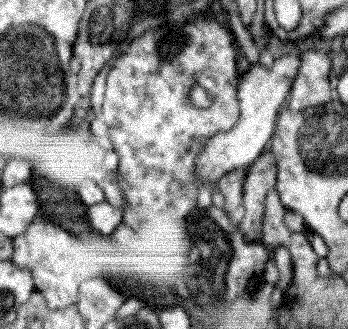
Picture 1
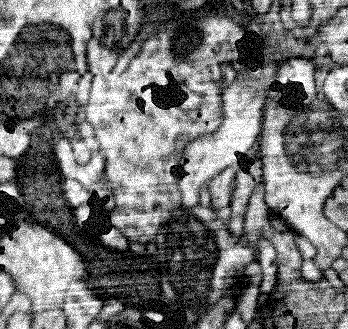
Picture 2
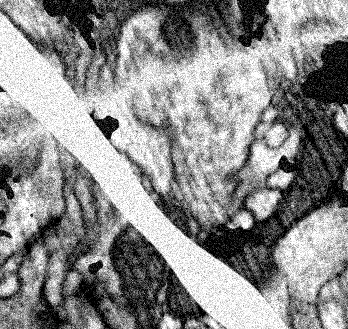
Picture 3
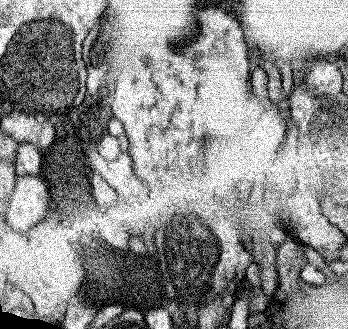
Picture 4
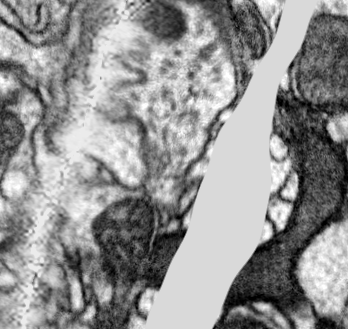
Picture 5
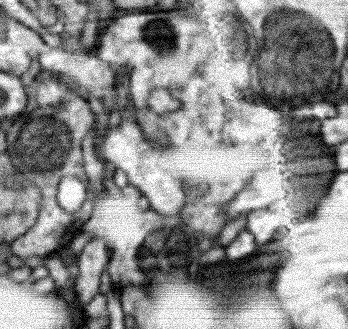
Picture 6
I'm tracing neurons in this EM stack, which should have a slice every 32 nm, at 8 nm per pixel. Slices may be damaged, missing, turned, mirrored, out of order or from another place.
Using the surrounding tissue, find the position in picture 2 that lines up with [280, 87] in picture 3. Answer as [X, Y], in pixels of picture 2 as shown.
[76, 104]

